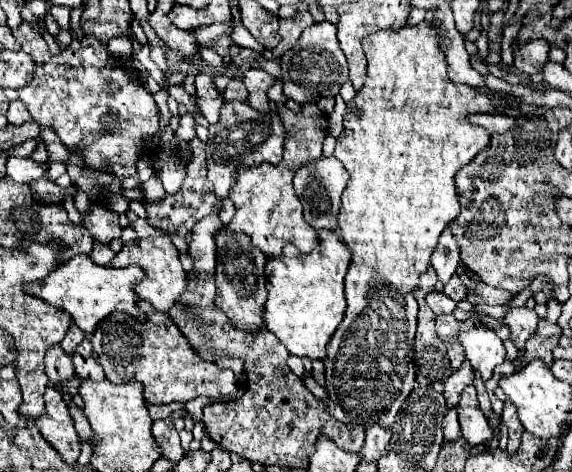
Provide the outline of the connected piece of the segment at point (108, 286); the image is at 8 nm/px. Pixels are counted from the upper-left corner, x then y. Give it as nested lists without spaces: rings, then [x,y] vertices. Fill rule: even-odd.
[[[79,254],[79,256],[73,256],[69,262],[61,264],[49,276],[45,276],[43,284],[41,284],[41,280],[37,280],[37,282],[27,284],[23,290],[31,296],[43,298],[45,302],[65,310],[67,314],[71,314],[73,322],[85,334],[91,334],[95,330],[95,326],[111,312],[127,312],[131,316],[139,314],[139,306],[137,306],[139,296],[135,296],[133,286],[139,284],[139,280],[143,280],[143,276],[145,276],[145,272],[139,266],[127,266],[127,268],[99,266],[87,254]]]

